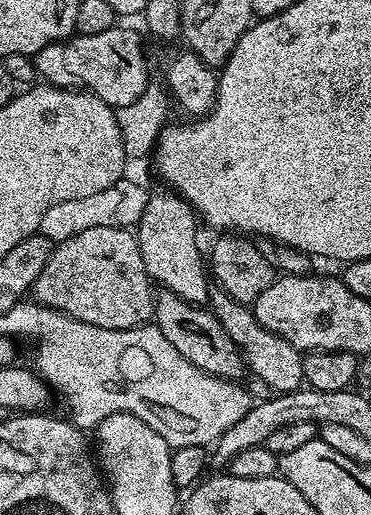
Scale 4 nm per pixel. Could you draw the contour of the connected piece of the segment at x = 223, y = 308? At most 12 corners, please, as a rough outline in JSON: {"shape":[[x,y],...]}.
{"shape":[[211,291],[208,307],[250,376],[271,393],[303,387],[303,353],[247,305]]}

